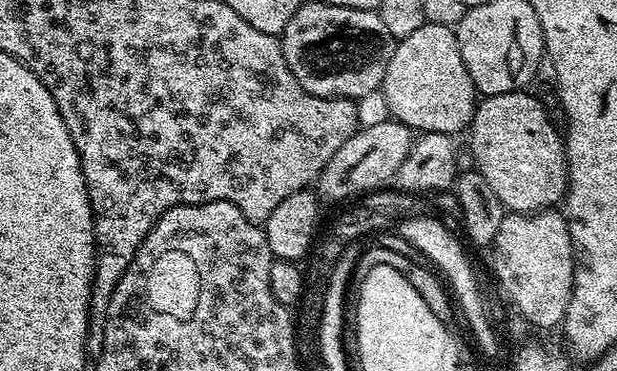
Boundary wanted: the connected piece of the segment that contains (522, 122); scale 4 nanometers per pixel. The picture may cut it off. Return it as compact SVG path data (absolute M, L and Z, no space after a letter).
M520 90L480 99L469 125L474 167L489 182L489 190L497 194L507 212L530 214L551 210L567 194L564 137L529 93Z

